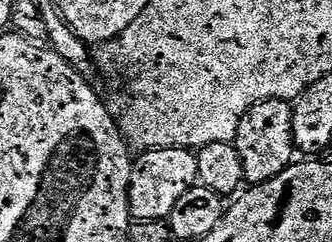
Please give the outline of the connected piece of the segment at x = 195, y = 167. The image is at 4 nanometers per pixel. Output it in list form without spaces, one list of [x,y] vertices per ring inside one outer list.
[[[174,146],[164,150],[144,150],[132,161],[127,203],[135,222],[161,222],[170,219],[173,204],[200,181],[199,160],[191,150]]]

